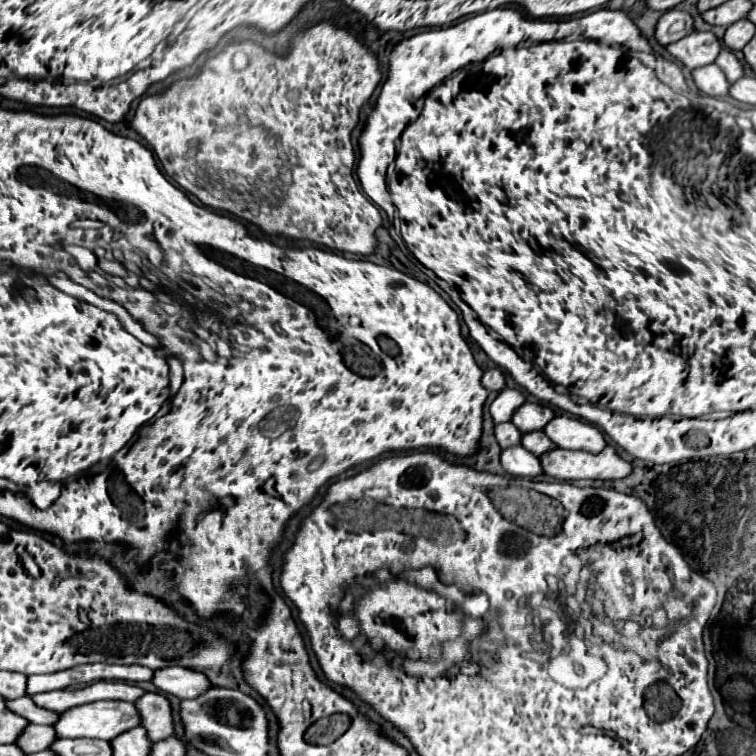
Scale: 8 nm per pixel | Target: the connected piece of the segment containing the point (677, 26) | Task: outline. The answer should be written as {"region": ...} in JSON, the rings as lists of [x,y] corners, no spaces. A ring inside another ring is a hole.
{"region":[[[671,9],[665,11],[657,23],[657,31],[655,31],[655,39],[661,45],[669,45],[673,41],[683,39],[685,35],[689,35],[693,31],[693,17],[687,11],[681,9]]]}

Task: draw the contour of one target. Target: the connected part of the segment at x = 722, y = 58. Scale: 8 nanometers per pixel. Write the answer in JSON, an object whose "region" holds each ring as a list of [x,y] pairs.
{"region":[[[723,49],[723,51],[719,53],[719,57],[717,57],[715,63],[721,67],[721,71],[725,73],[725,77],[727,77],[731,83],[735,83],[737,79],[743,77],[743,65],[741,65],[741,61],[739,61],[731,51]]]}

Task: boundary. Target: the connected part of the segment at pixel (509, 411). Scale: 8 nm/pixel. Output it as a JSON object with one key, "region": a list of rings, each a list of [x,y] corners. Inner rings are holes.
{"region":[[[503,389],[497,399],[491,403],[491,417],[497,423],[505,423],[505,421],[511,421],[513,413],[525,403],[525,397],[519,389]]]}

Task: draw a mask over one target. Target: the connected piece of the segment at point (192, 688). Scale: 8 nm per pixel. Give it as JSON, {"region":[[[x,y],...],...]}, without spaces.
{"region":[[[169,667],[157,669],[155,673],[157,677],[153,677],[153,685],[163,693],[175,695],[179,699],[195,699],[213,687],[213,683],[201,671],[193,669]]]}

